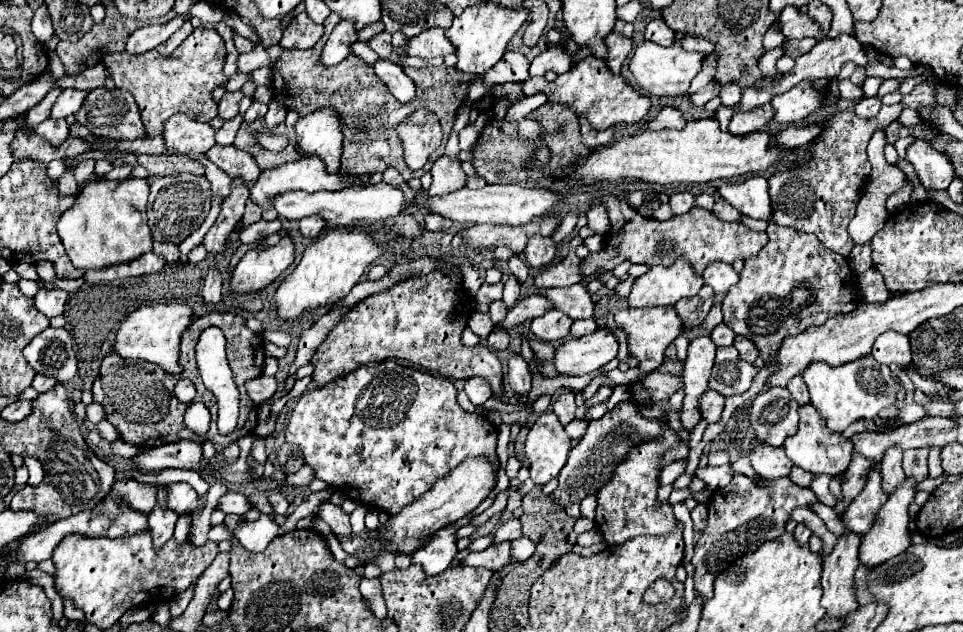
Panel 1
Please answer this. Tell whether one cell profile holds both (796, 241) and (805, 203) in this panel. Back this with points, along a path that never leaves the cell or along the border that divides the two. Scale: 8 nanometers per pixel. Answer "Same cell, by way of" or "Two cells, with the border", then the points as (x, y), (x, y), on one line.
Two cells, with the border (770, 221), (781, 226), (796, 228), (801, 232), (814, 234), (829, 250), (848, 257)

